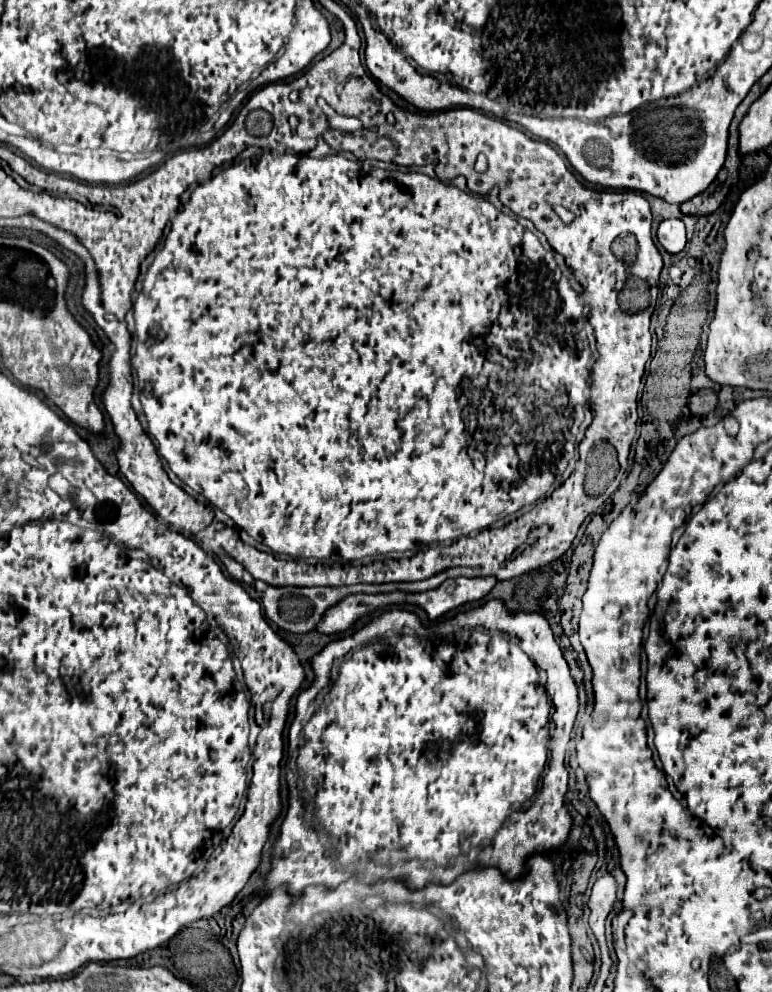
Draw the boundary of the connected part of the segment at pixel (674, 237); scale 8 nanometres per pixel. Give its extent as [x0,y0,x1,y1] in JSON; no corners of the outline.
[656,220,686,254]

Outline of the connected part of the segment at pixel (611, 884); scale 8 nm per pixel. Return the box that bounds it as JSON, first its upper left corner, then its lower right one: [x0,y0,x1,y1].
[588,874,616,972]

